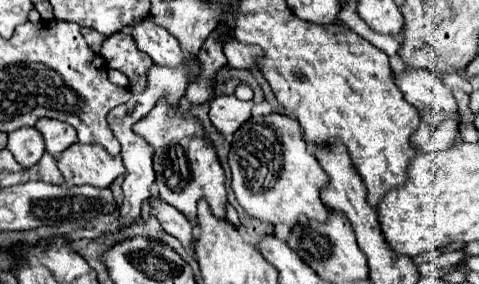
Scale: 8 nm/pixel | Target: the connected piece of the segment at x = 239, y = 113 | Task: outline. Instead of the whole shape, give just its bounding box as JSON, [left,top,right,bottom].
[208,96,252,136]

